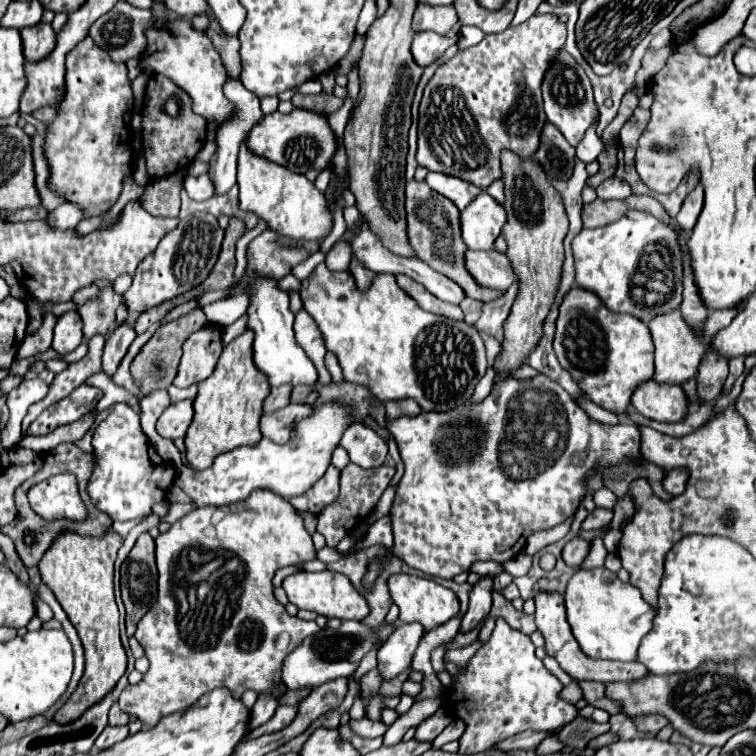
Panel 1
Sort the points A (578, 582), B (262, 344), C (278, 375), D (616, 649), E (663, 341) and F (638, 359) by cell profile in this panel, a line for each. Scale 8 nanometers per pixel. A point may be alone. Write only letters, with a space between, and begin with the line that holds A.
A D
B C
E
F

